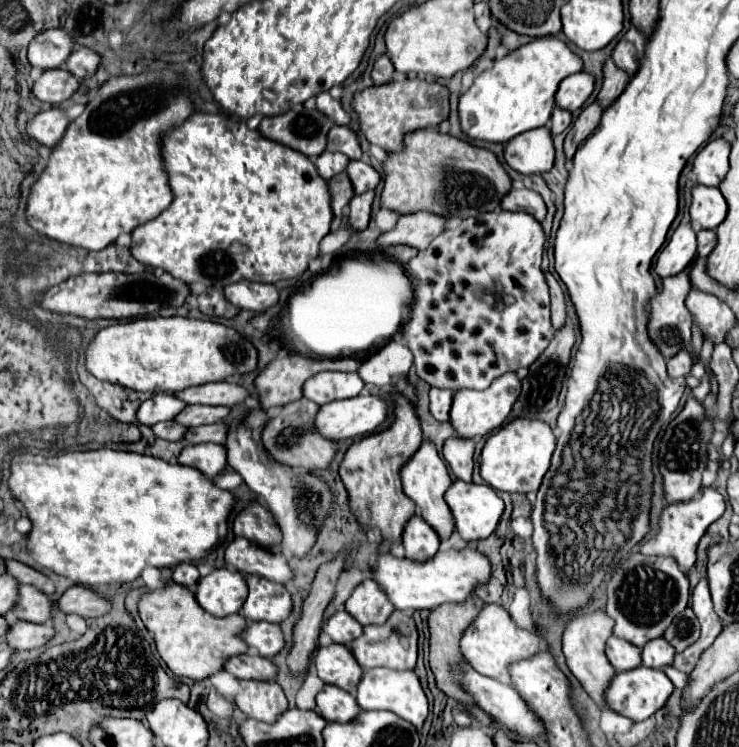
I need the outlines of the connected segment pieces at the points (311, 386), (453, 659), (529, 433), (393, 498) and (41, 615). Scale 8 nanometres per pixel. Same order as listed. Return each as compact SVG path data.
M332 371L332 373L318 373L310 377L304 385L304 397L318 405L326 405L330 401L356 397L362 393L362 389L364 383L362 379L358 379L358 373Z
M472 593L464 603L444 603L436 609L432 609L430 617L428 617L428 627L430 627L430 667L436 675L436 683L438 689L442 689L448 697L456 699L458 703L462 703L466 707L466 711L476 717L482 725L492 725L490 715L486 715L476 703L474 699L470 699L470 695L466 695L466 691L462 691L462 687L458 687L458 683L454 683L454 675L450 675L450 667L454 667L454 663L462 663L462 651L460 651L460 639L464 635L464 631L470 627L470 623L478 617L478 613L482 611L484 603Z
M514 419L492 433L480 455L480 475L496 491L532 493L538 491L544 473L550 467L550 457L556 447L552 429L538 419Z
M396 395L396 419L390 429L364 437L354 443L340 463L340 479L350 497L350 511L358 517L358 523L364 529L378 529L384 541L396 543L402 539L406 523L416 513L416 505L404 495L400 483L400 469L410 461L410 457L422 445L422 431L416 417L416 405L406 397Z
M20 585L20 597L14 607L14 615L32 623L50 623L52 621L54 601L48 595L30 585Z

